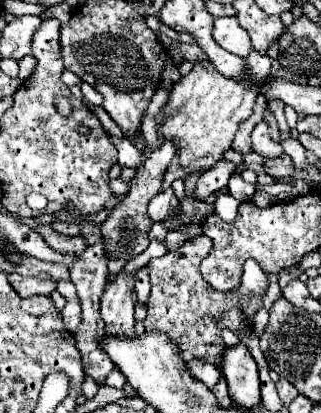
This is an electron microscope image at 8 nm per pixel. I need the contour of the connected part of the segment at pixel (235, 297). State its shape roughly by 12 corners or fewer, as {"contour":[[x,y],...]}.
{"contour":[[198,235],[148,263],[146,331],[182,357],[220,363],[220,331],[244,331],[268,279],[246,261],[240,287],[200,273]]}

